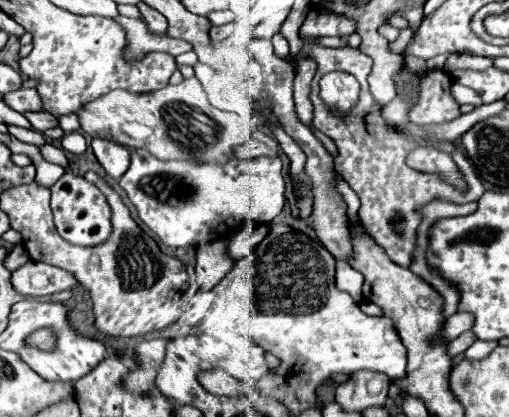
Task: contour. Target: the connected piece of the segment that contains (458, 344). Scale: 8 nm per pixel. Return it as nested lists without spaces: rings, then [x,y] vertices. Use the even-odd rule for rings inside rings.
[[[466,331],[466,333],[462,333],[460,337],[456,337],[456,339],[450,343],[448,351],[450,351],[452,357],[456,357],[456,355],[464,353],[464,351],[474,343],[474,341],[476,341],[476,337],[472,337],[472,331]]]

